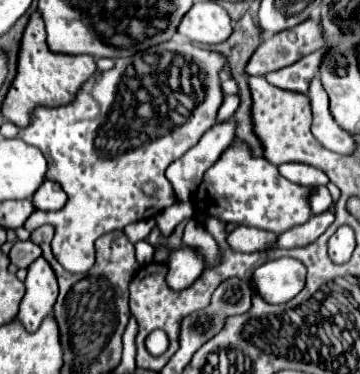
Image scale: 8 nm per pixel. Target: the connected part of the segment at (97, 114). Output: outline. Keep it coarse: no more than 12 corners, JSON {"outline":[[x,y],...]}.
{"outline":[[221,54],[115,60],[19,136],[67,204],[67,272],[175,204],[165,170],[215,124]]}

